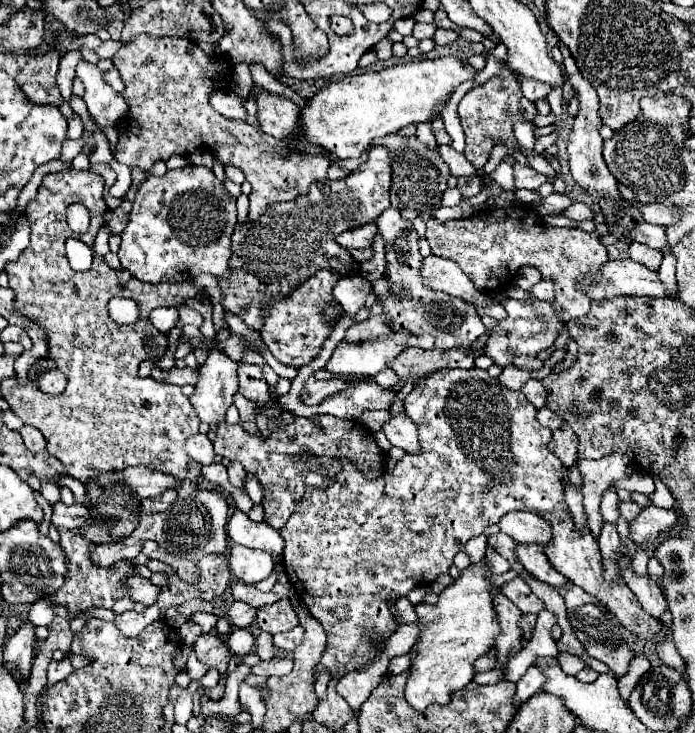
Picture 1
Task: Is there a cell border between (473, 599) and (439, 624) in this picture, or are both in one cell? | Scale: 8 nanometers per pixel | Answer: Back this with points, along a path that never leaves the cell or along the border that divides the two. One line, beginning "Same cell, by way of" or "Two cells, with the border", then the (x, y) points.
Same cell, by way of (459, 618)

